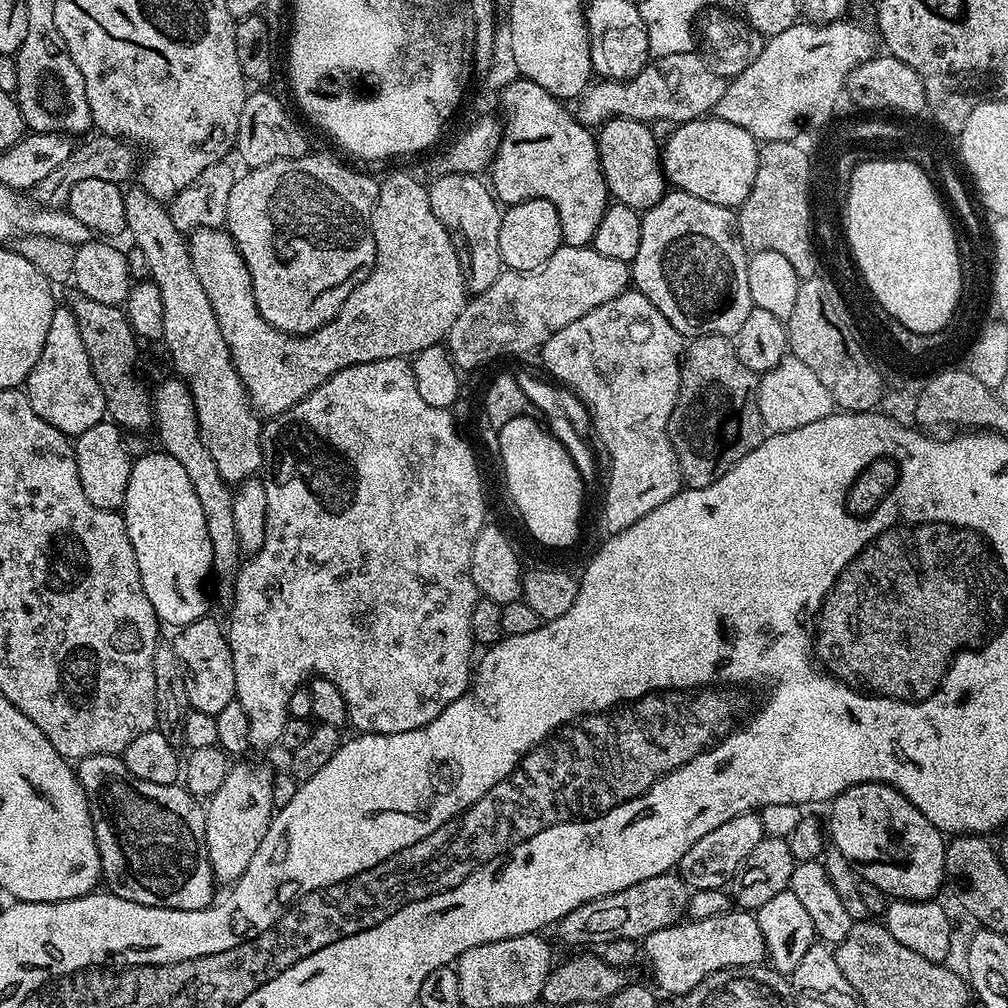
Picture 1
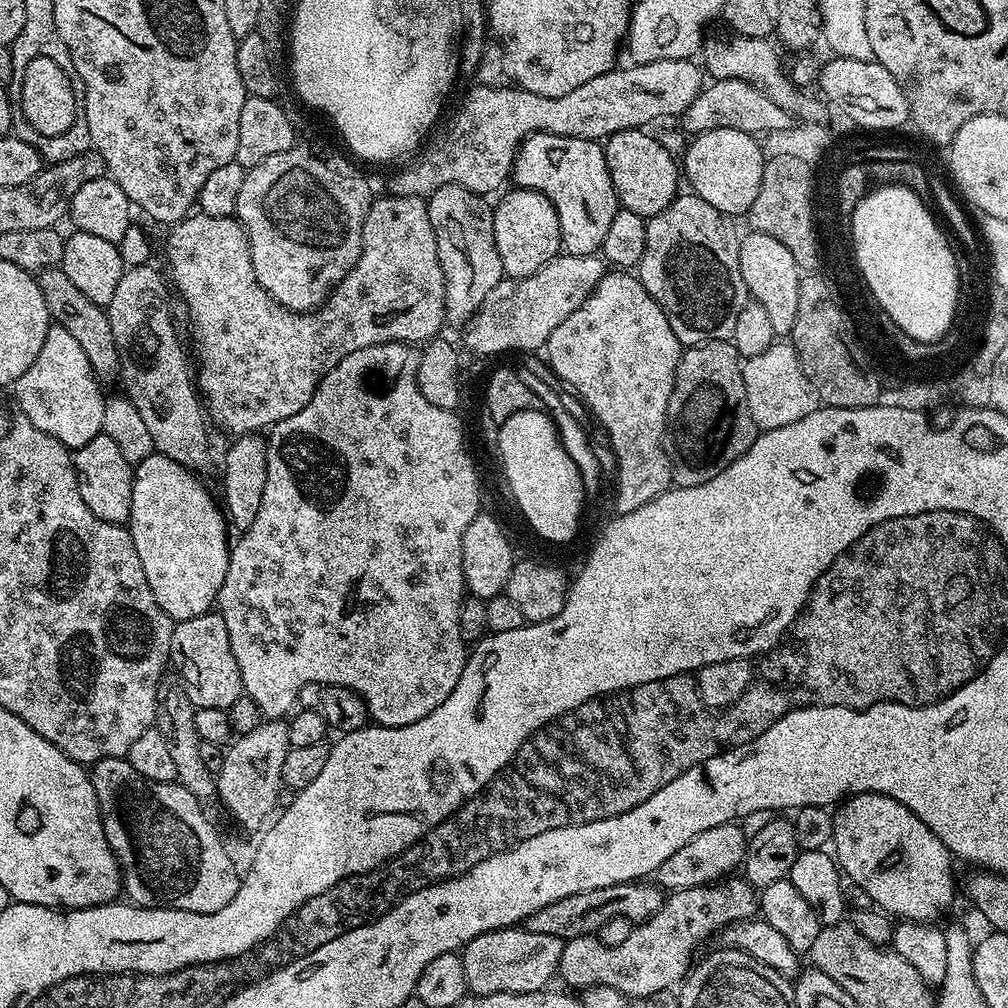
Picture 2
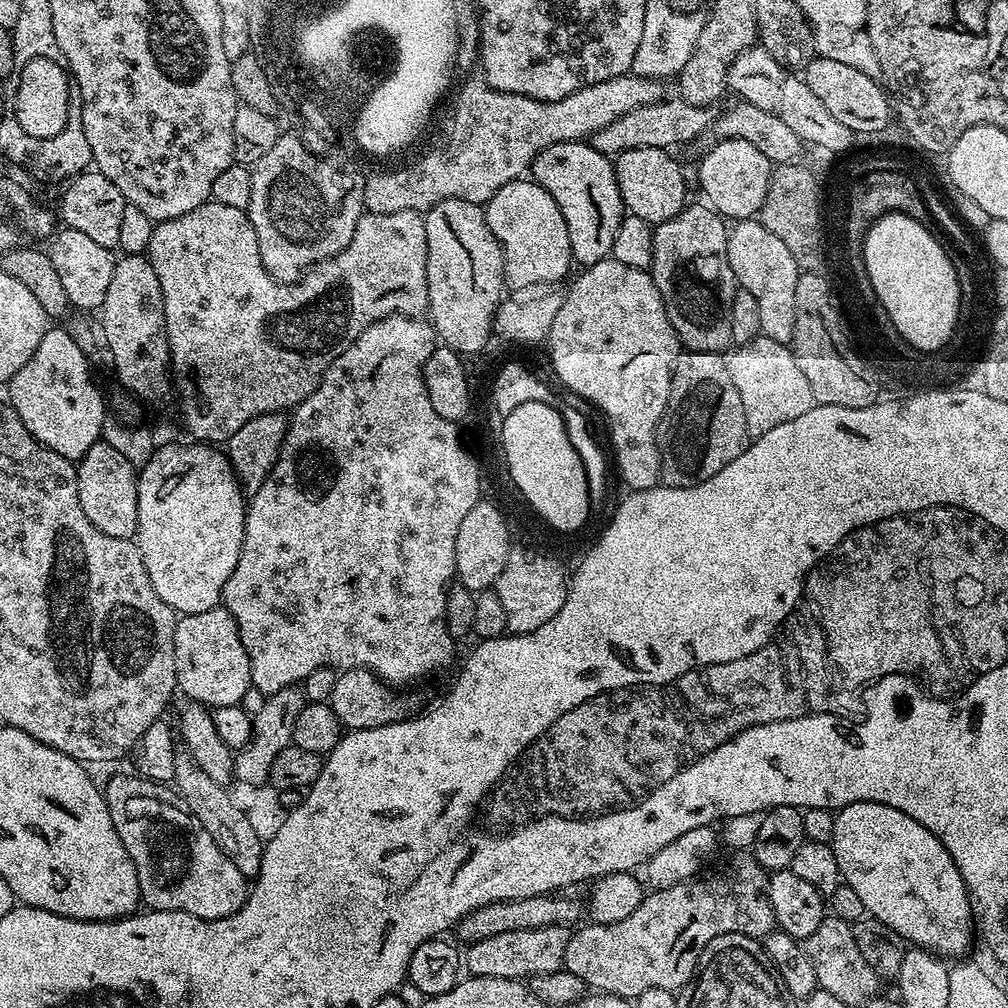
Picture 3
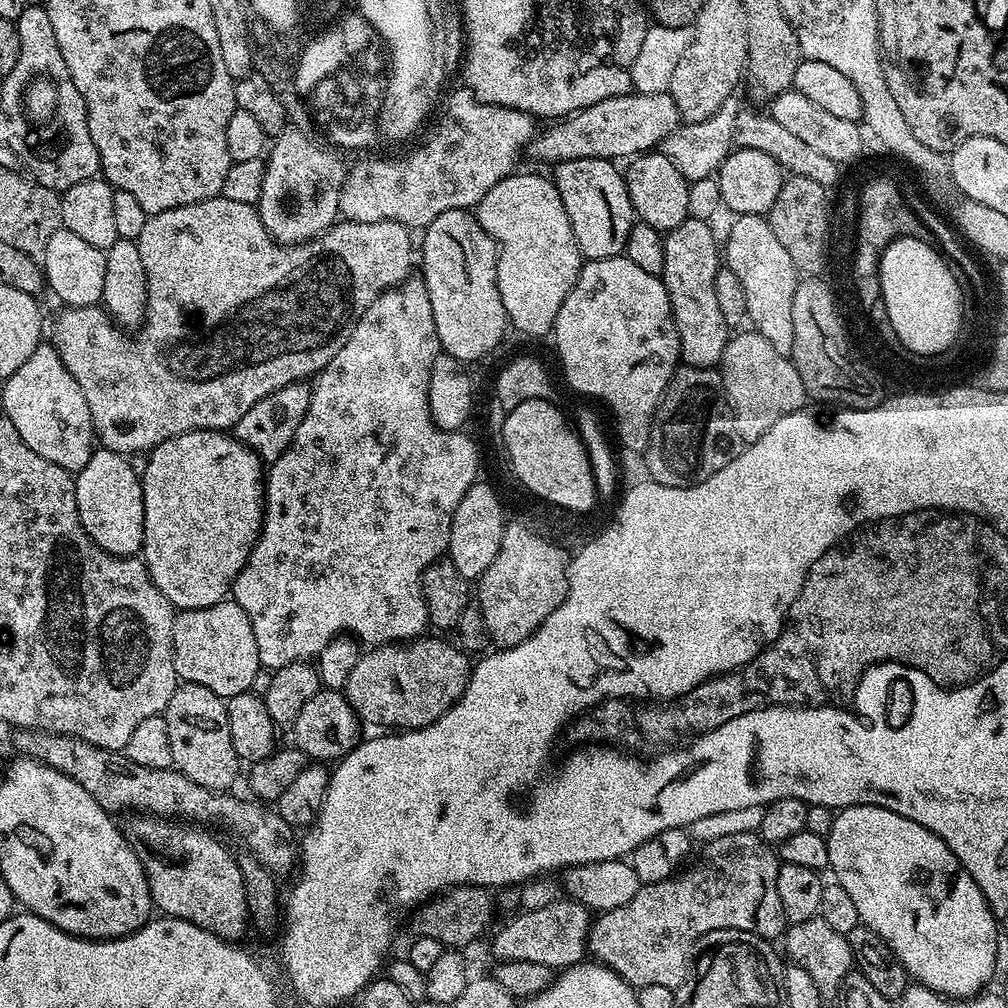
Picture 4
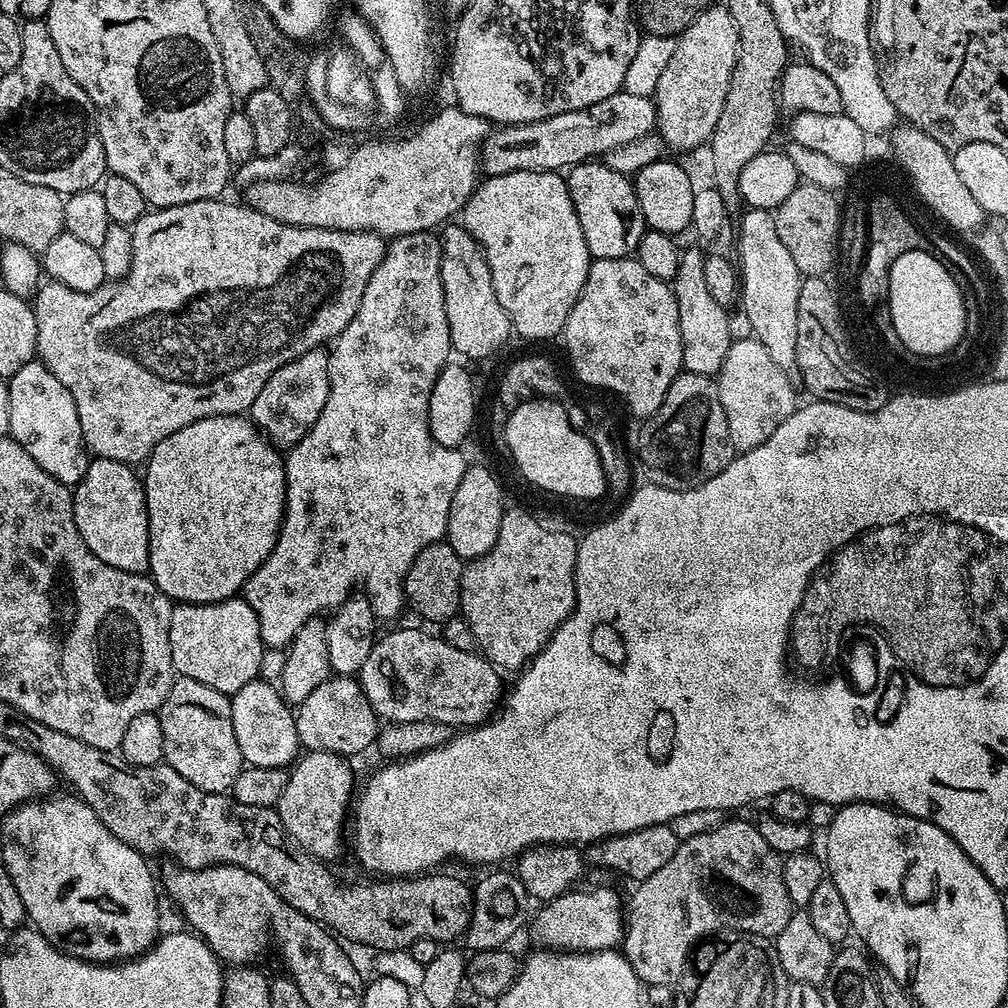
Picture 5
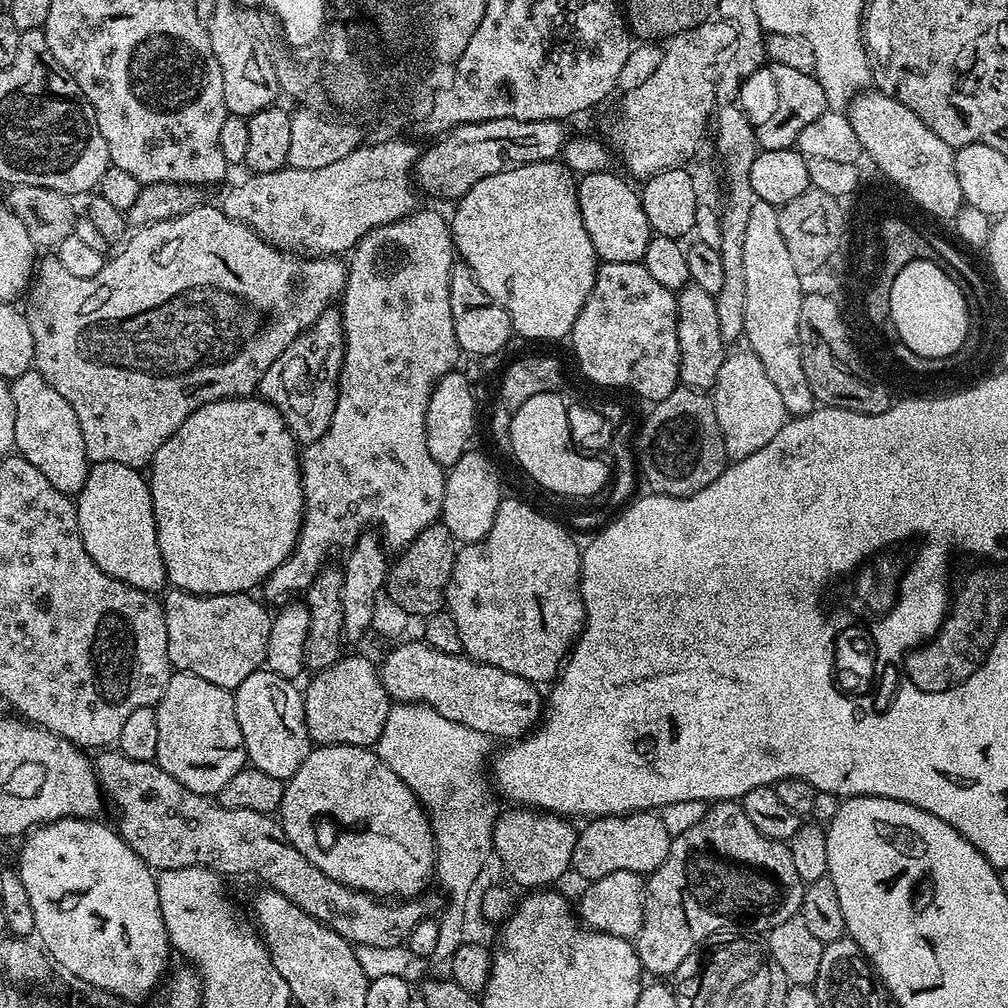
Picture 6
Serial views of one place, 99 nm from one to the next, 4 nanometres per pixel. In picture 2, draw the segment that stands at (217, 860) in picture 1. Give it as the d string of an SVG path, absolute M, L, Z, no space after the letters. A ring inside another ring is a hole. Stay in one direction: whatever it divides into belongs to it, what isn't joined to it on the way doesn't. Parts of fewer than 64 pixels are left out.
M284 718L265 719L256 729L237 735L227 745L220 769L215 773L216 796L242 827L256 828L273 815L272 807L282 793L282 762L286 762L286 754L291 747L288 720Z

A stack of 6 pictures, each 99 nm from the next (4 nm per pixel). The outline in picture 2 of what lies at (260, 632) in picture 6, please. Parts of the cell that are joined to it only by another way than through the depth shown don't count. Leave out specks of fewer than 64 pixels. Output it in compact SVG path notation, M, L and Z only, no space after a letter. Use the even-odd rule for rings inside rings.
M209 610L198 614L194 618L186 618L179 621L172 629L172 641L170 642L170 664L174 669L175 675L179 676L181 684L183 684L186 694L190 698L190 702L196 709L198 708L223 708L227 709L234 706L234 702L240 696L244 695L244 687L242 686L242 674L238 674L238 662L234 659L234 650L230 650L230 634L226 634L226 622L222 622L219 611Z

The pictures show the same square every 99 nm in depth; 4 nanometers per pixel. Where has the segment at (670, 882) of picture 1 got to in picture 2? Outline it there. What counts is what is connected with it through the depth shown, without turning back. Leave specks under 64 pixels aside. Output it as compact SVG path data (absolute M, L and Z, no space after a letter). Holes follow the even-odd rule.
M652 882L615 884L598 890L582 890L582 894L558 898L558 902L550 902L550 906L530 914L523 920L522 926L534 934L554 934L554 938L559 940L573 940L597 935L600 928L610 922L610 918L621 916L633 922L649 920L664 905L665 899L665 893Z

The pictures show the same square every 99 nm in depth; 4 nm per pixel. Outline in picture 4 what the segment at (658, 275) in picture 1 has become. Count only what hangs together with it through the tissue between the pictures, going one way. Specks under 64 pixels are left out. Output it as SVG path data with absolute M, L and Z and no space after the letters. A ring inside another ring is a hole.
M689 218L664 236L664 253L666 262L662 279L670 294L672 317L678 330L683 363L689 368L716 368L730 339L730 329L726 318L722 318L722 309L718 307L718 293L714 290L714 278L722 267L721 245L718 240L716 244L716 236L706 221Z

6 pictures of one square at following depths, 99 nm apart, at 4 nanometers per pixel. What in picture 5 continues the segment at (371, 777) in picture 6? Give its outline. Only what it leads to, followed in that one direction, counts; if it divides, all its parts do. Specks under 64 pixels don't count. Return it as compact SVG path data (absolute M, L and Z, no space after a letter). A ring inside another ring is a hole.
M305 751L289 771L286 790L282 790L282 798L275 807L277 814L282 818L282 826L286 834L290 834L301 848L315 856L317 860L332 862L332 859L343 850L344 844L346 848L346 821L349 819L350 805L354 800L352 768L348 764L351 763L338 754Z

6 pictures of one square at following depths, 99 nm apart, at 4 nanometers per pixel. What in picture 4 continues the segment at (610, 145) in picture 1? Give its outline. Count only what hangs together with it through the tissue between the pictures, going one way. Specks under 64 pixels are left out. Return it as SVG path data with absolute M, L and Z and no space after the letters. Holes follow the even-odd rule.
M653 150L631 157L627 164L624 181L630 194L632 211L638 217L639 223L649 224L661 234L667 234L674 231L683 220L689 219L688 207L692 204L692 196L688 193L690 182L682 174L678 174L670 158L663 156L659 150Z

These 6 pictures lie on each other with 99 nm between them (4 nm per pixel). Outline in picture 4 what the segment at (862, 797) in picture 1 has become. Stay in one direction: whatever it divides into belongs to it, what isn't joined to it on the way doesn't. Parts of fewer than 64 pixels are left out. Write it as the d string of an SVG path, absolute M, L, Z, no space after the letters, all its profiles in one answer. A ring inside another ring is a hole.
M855 804L849 808L839 809L835 813L833 828L827 834L826 839L828 842L828 868L836 875L833 876L835 883L840 884L842 890L846 890L846 894L850 894L850 899L858 909L861 925L868 927L874 934L880 935L885 940L889 950L893 952L915 983L925 984L927 988L940 993L945 998L967 998L977 995L983 989L980 987L991 978L992 971L996 968L998 920L993 916L982 890L978 890L974 878L970 878L970 874L966 874L966 870L960 865L958 858L954 858L954 854L946 846L946 842L942 842L942 838L938 838L938 834L926 830L926 826L918 826L918 822L910 822L910 818L906 818L902 814L894 814L894 810L886 810L882 806L873 804Z

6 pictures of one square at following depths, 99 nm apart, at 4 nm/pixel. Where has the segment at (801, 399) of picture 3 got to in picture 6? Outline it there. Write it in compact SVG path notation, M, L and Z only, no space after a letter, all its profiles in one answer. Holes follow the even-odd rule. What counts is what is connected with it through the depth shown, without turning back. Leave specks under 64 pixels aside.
M751 350L744 352L729 351L722 362L722 370L718 370L718 378L711 389L714 414L718 418L718 426L724 435L724 449L733 461L754 454L754 450L762 450L778 430L787 424L790 417L782 397L778 394L774 382L766 375L762 362Z

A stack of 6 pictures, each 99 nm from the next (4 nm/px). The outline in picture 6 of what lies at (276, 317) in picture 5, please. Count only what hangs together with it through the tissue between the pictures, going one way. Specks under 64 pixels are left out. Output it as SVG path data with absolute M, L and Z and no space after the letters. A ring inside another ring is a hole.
M207 202L191 208L186 214L178 214L174 218L166 218L162 222L146 224L135 229L136 232L123 241L120 253L116 257L105 259L102 270L94 274L94 278L74 278L58 262L55 254L39 261L36 265L34 279L26 293L28 305L23 305L24 317L30 322L30 334L34 334L34 368L70 402L74 414L78 414L78 426L82 426L82 442L86 446L86 454L92 464L102 462L122 462L122 466L130 466L144 470L151 465L154 454L202 406L215 400L235 400L238 396L253 395L262 382L262 374L270 370L274 358L298 338L317 318L333 307L343 297L348 269L343 259L336 256L307 257L292 250L276 248L269 240L264 240L250 226L230 218L223 207Z

